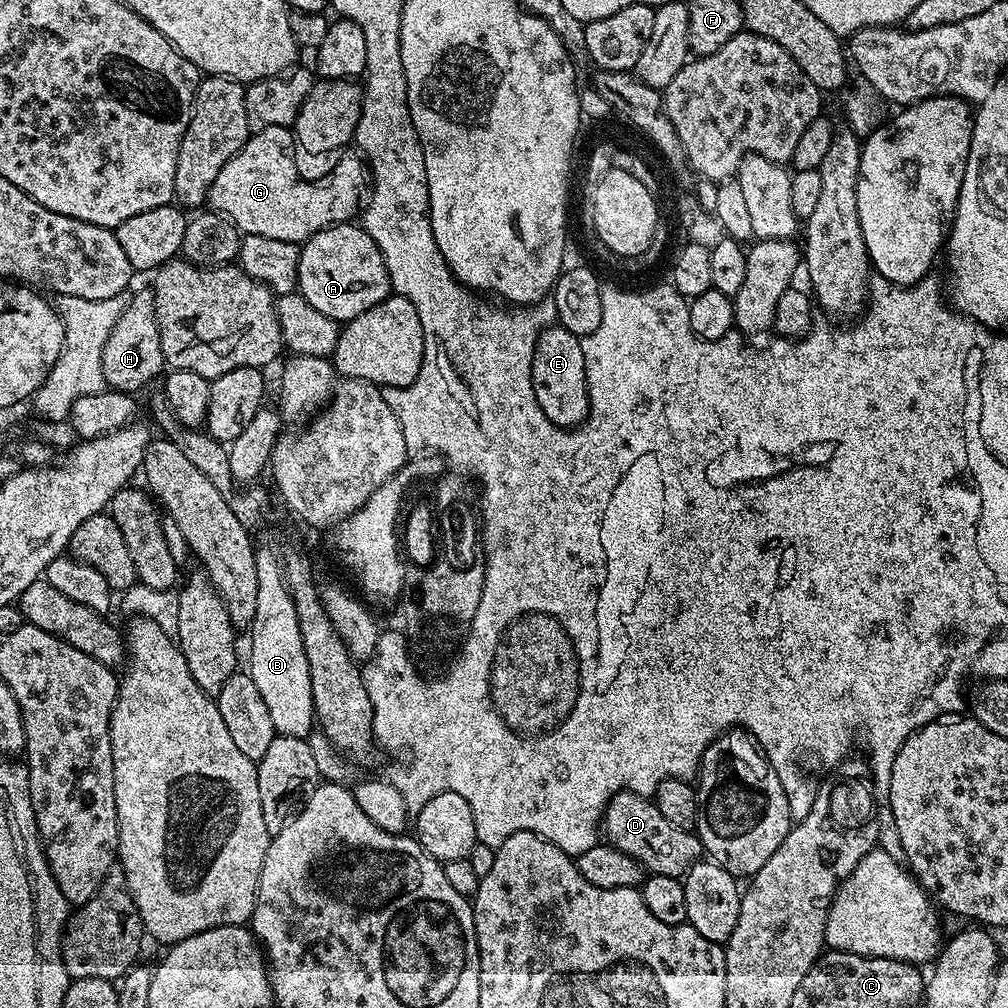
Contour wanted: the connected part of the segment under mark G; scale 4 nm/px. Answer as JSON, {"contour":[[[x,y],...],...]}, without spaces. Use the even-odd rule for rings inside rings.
{"contour":[[[266,126],[266,130],[252,132],[242,150],[238,150],[238,154],[234,154],[234,158],[230,158],[230,162],[226,162],[222,170],[218,170],[218,178],[214,178],[214,186],[210,186],[208,191],[207,207],[225,216],[244,236],[278,238],[291,244],[309,240],[314,234],[334,224],[355,221],[370,184],[367,163],[359,155],[344,156],[333,166],[332,172],[326,173],[321,180],[303,180],[296,169],[292,148],[294,149],[294,137],[291,127]]]}

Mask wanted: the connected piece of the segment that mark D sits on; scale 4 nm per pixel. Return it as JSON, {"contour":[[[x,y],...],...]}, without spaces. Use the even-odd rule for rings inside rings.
{"contour":[[[619,792],[610,798],[604,808],[602,832],[607,843],[633,856],[645,873],[653,876],[666,874],[683,877],[705,855],[704,846],[695,831],[687,832],[678,830],[678,826],[670,826],[651,799],[633,792]]]}

